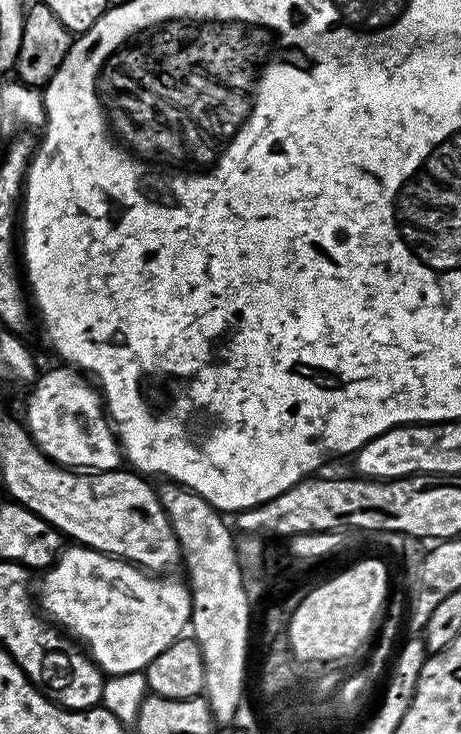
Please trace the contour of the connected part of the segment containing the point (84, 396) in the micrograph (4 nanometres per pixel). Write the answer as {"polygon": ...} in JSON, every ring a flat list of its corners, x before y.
{"polygon":[[60,368,41,373,26,402,24,425,32,440,60,467,94,471,100,466,103,472,117,471,122,464,122,450,103,410,101,399,90,398,82,386,68,388,72,384,71,371]]}

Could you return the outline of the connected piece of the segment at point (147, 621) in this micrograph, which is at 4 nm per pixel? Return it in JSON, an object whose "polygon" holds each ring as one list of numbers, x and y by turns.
{"polygon":[[68,546,61,551,57,561,51,568,43,573,44,581,40,584,40,606,39,611,49,616,51,623,57,629,69,632,76,640,81,640,85,644,87,655,96,663,96,667,109,677,130,674,131,672,143,673,147,669,150,662,154,662,154,658,158,658,158,654,162,654,162,650,166,650,166,646,170,646,174,641,181,639,185,635,186,629,189,627,192,619,192,594,185,583,175,588,172,584,167,584,164,578,157,578,155,575,145,575,141,569,134,564,129,564,126,560,118,560,114,556,107,556,105,552,95,552,93,548,85,548,83,546]]}

